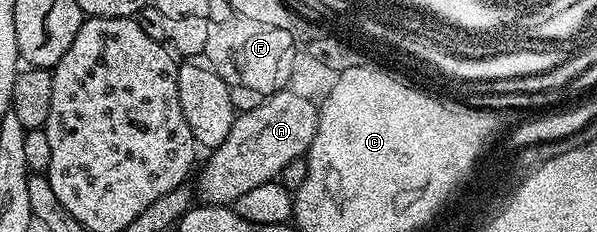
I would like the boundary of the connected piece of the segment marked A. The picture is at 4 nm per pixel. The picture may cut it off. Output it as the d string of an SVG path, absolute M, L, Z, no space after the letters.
M285 88L268 97L258 107L241 111L231 125L230 133L220 146L215 147L199 178L197 193L202 196L205 205L223 206L233 205L239 196L244 196L258 185L275 181L279 174L291 160L303 157L313 142L314 132L317 131L317 116L319 109L315 101L308 100Z

